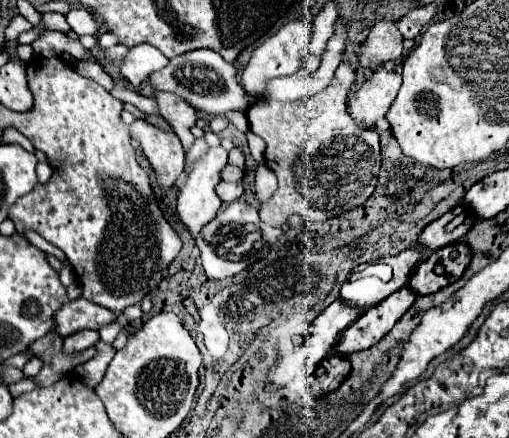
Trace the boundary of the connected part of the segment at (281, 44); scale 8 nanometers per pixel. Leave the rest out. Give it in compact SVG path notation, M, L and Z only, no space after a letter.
M294 20L286 26L282 26L274 36L270 36L262 46L258 46L252 52L252 58L242 74L242 84L246 92L254 92L254 94L262 94L264 86L270 78L274 76L288 76L294 74L302 68L302 48L310 42L312 38L312 24L308 24L306 20Z

